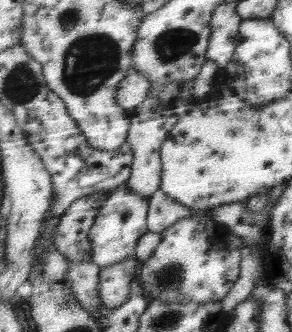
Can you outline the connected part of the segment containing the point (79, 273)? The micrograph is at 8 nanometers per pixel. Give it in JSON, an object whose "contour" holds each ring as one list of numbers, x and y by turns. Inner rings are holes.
{"contour":[[71,262,72,267,70,268,70,271,67,272,67,281,71,284,71,287,74,288,75,291,75,295,78,296,79,302,81,302,81,304,83,304,83,306,88,309,88,310,93,310,96,309,97,311,103,311,104,309,116,309,116,308,107,308,107,306,105,306,105,304,103,304,102,299,101,299,101,294,99,291,99,286,100,286,100,277,101,277,101,270,102,267,96,265,95,263,91,263,91,262]]}

